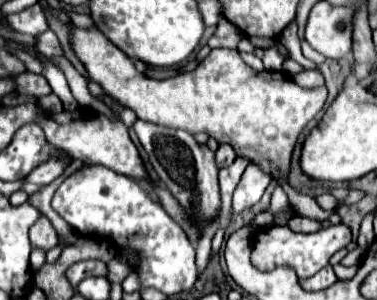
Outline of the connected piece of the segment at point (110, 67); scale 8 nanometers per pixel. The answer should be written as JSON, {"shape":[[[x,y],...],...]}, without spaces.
{"shape":[[[71,27],[73,31],[73,49],[77,57],[83,61],[85,69],[89,71],[91,81],[99,83],[107,95],[121,101],[125,107],[133,109],[139,119],[151,121],[155,125],[163,125],[169,129],[183,129],[191,135],[207,133],[217,143],[227,143],[235,149],[237,157],[247,157],[249,163],[255,163],[273,177],[273,173],[281,171],[283,175],[291,169],[293,149],[297,145],[297,139],[305,125],[323,109],[327,99],[327,87],[315,87],[305,89],[299,87],[287,73],[281,71],[253,71],[239,55],[239,51],[233,49],[211,49],[211,53],[199,63],[199,67],[193,73],[175,75],[169,79],[149,79],[143,73],[139,73],[131,61],[119,47],[115,47],[101,31],[97,29],[79,29]]]}

